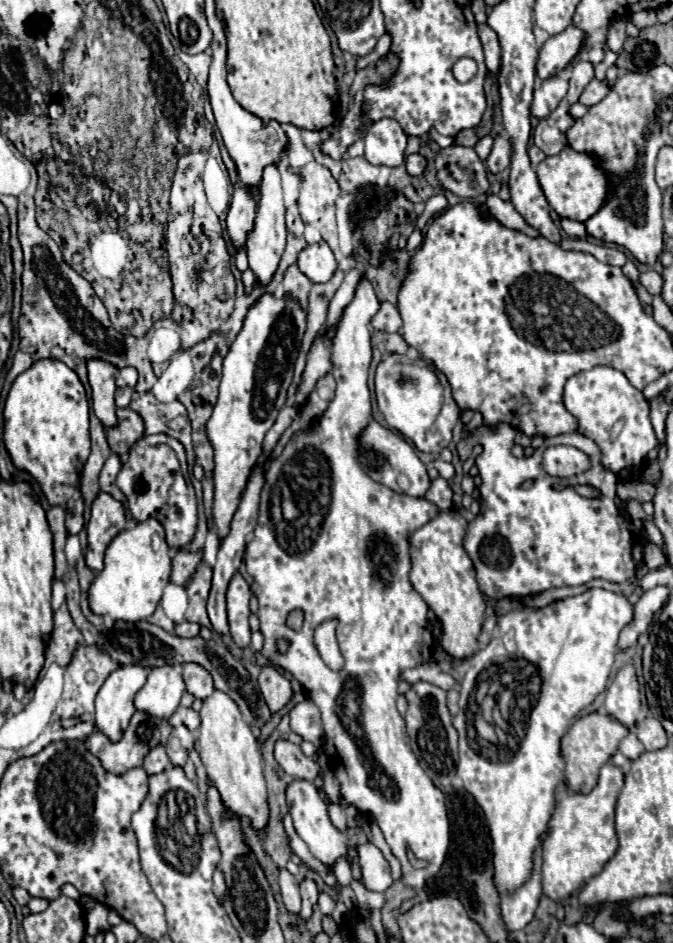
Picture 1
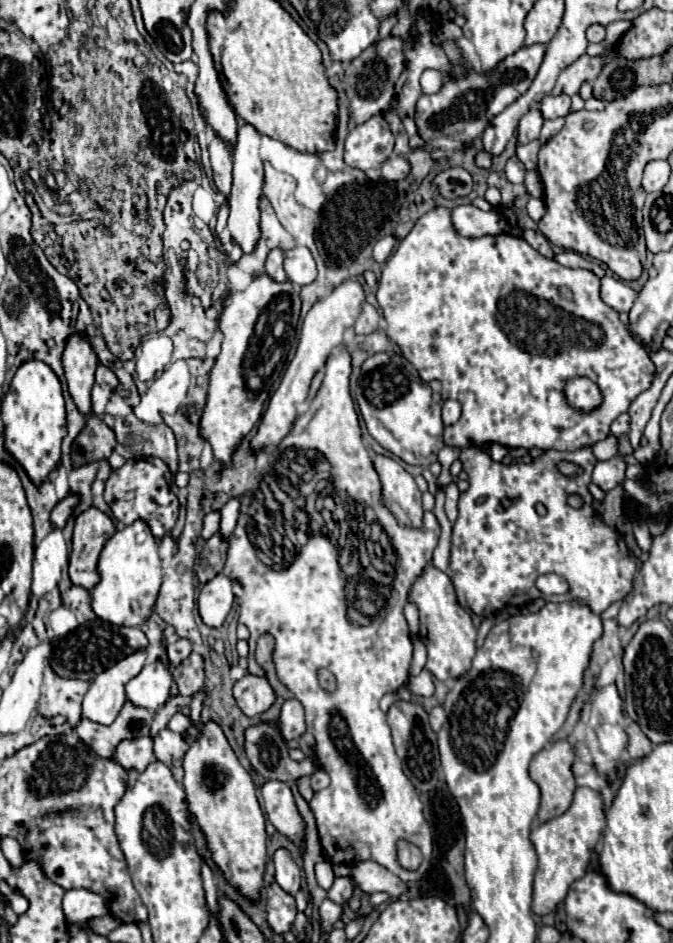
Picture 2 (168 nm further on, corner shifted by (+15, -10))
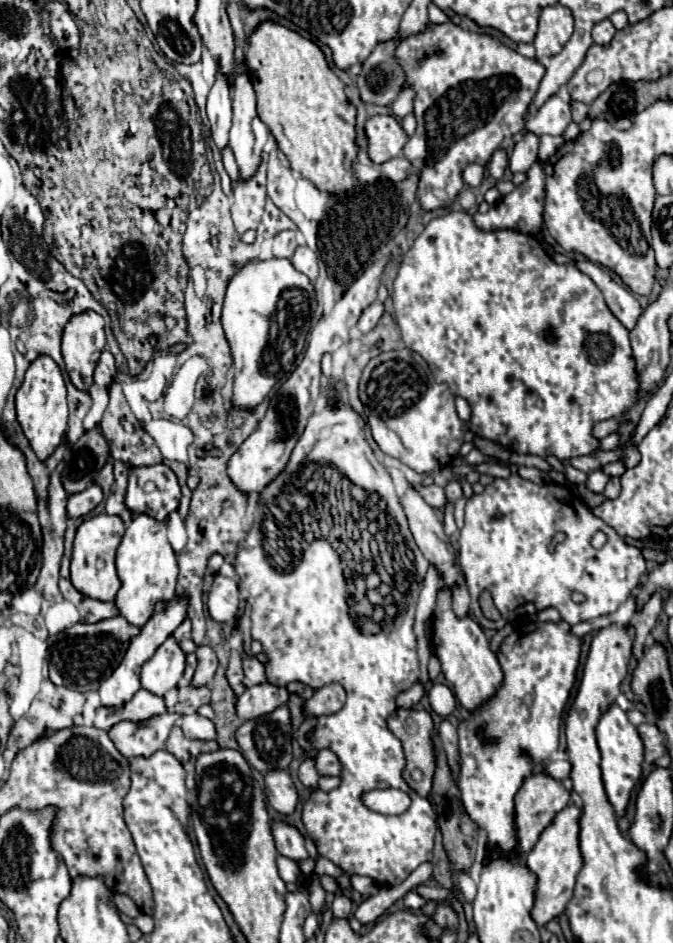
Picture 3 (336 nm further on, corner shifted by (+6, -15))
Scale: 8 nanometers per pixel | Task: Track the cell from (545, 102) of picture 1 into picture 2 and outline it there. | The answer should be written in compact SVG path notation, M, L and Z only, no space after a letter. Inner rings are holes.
M529 110L519 126L517 126L517 146L519 144L527 144L531 140L537 140L539 138L539 132L541 132L541 126L543 126L543 118L541 118L541 112L539 110Z

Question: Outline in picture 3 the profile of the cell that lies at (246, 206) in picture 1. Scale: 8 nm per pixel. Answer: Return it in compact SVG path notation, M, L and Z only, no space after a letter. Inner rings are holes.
M216 73L216 83L208 95L206 113L212 127L212 141L222 151L228 147L228 133L232 123L232 99L228 79L220 73Z

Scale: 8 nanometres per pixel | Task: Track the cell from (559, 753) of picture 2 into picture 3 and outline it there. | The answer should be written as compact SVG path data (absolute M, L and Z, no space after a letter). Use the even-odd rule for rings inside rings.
M546 771L534 773L522 783L516 795L516 829L518 829L518 839L520 839L520 845L518 845L520 855L526 855L534 847L540 833L550 823L554 823L554 815L558 815L558 811L562 811L568 803L570 803L570 791L562 785L562 781L550 777Z

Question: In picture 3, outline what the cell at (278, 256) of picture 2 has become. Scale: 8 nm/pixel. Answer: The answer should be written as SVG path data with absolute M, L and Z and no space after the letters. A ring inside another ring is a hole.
M282 231L274 237L274 247L272 247L272 255L276 259L292 259L294 251L296 251L298 243L296 243L296 233L294 231Z

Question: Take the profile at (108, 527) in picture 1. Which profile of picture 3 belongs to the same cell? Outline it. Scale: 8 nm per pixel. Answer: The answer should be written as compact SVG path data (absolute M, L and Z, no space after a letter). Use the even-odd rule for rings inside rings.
M100 513L88 521L84 521L74 539L74 549L72 549L72 565L70 565L70 577L72 585L82 591L84 595L98 599L98 601L114 601L116 591L120 589L120 579L116 575L114 567L114 555L120 545L120 539L124 535L124 523L120 517Z

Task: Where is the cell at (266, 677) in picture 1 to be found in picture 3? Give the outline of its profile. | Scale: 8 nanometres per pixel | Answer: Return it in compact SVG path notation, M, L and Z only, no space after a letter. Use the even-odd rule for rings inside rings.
M260 683L254 687L248 687L236 701L236 711L242 721L256 719L260 715L272 713L276 707L282 707L286 703L290 693L284 687L276 687L270 683Z

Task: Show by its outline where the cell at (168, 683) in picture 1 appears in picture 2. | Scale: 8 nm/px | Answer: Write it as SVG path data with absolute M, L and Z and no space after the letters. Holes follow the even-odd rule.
M155 660L145 664L143 670L129 680L125 686L127 700L137 702L137 706L145 706L147 710L157 710L169 698L169 688L173 684L171 670L163 660Z

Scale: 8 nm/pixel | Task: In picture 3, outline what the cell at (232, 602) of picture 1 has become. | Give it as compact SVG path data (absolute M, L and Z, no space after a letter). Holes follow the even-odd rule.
M216 575L208 593L208 613L218 623L232 623L238 613L240 591L238 583L230 577Z

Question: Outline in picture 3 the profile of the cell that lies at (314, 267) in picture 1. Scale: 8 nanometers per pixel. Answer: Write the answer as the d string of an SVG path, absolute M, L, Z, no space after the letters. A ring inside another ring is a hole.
M298 247L292 257L294 269L304 273L310 281L316 281L318 277L318 257L308 247Z

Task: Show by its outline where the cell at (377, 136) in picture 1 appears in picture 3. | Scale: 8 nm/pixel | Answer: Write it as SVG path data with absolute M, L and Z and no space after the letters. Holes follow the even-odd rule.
M374 115L364 127L368 141L368 157L372 163L382 165L398 157L408 141L408 135L392 115Z

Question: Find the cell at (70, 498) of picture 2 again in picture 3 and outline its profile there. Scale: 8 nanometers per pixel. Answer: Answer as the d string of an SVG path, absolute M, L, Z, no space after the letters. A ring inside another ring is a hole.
M92 483L84 491L68 497L68 517L78 519L78 517L90 513L100 501L102 501L102 489Z

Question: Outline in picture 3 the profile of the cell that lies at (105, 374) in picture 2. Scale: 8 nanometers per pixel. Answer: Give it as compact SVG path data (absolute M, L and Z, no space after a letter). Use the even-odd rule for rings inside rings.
M104 349L98 365L96 365L96 371L94 371L94 383L100 387L100 389L110 389L110 383L114 381L116 377L116 367L114 367L114 357L108 349Z

